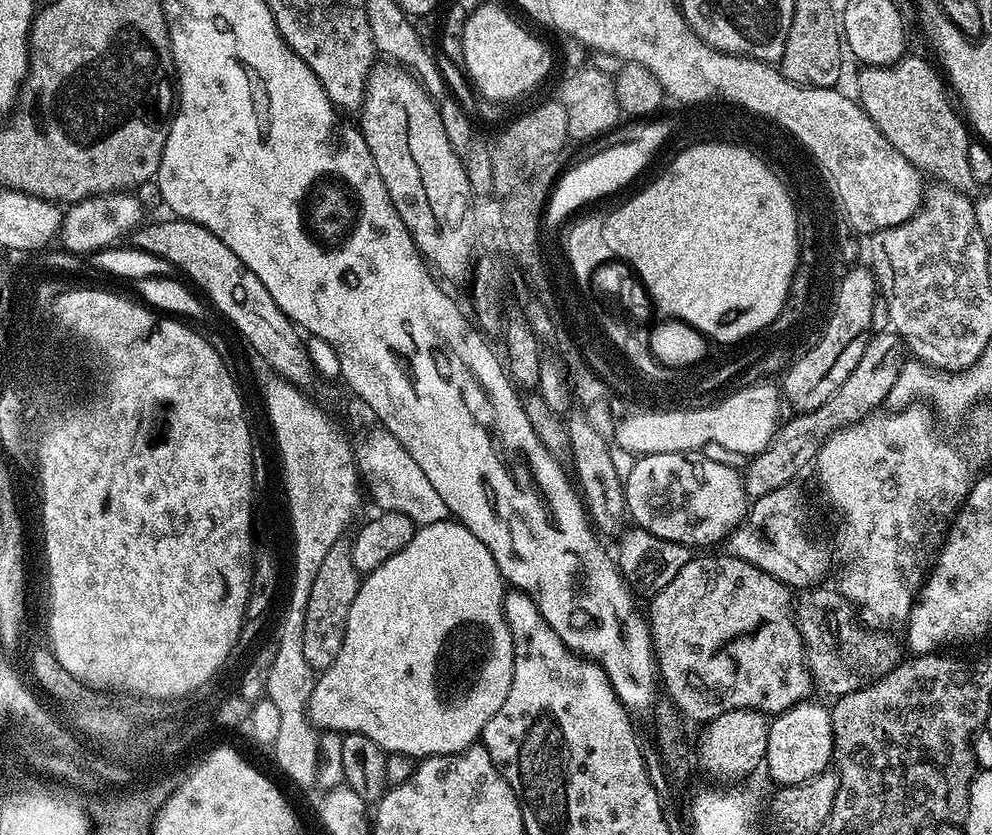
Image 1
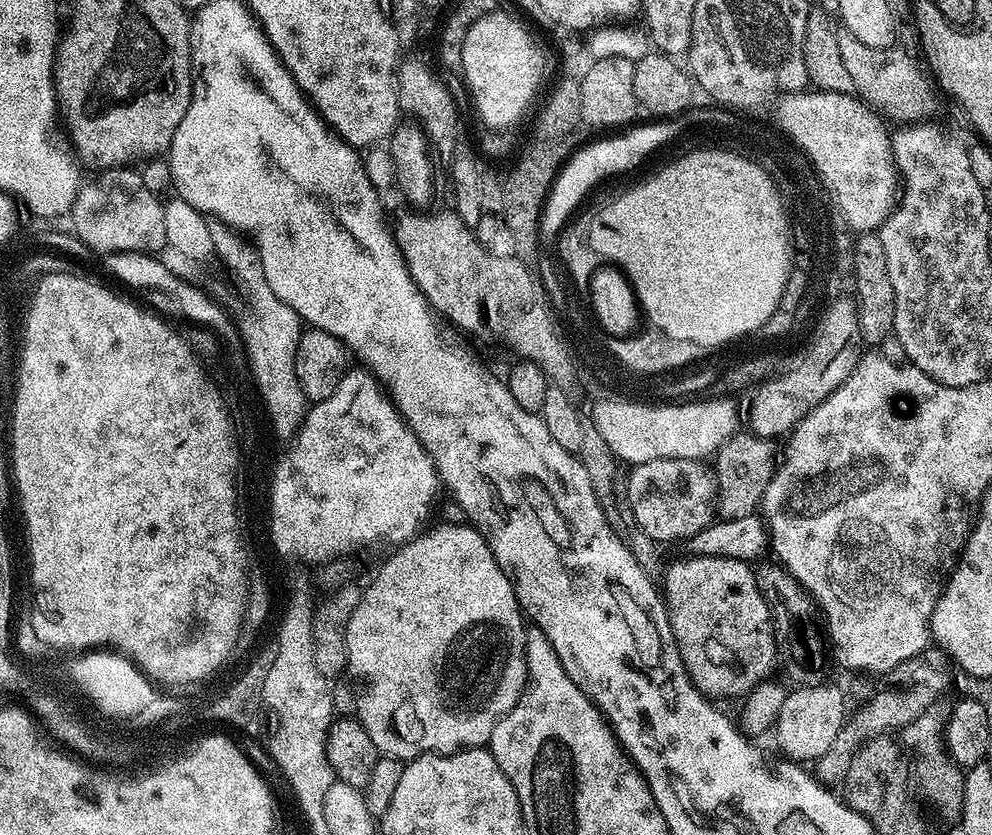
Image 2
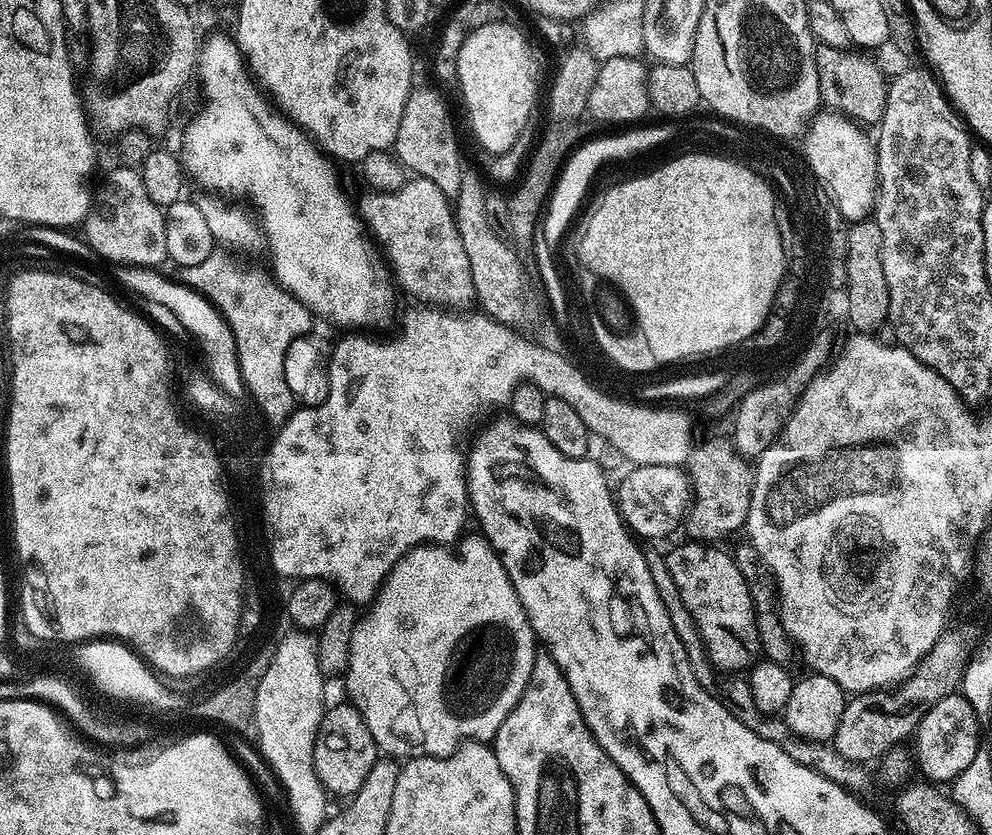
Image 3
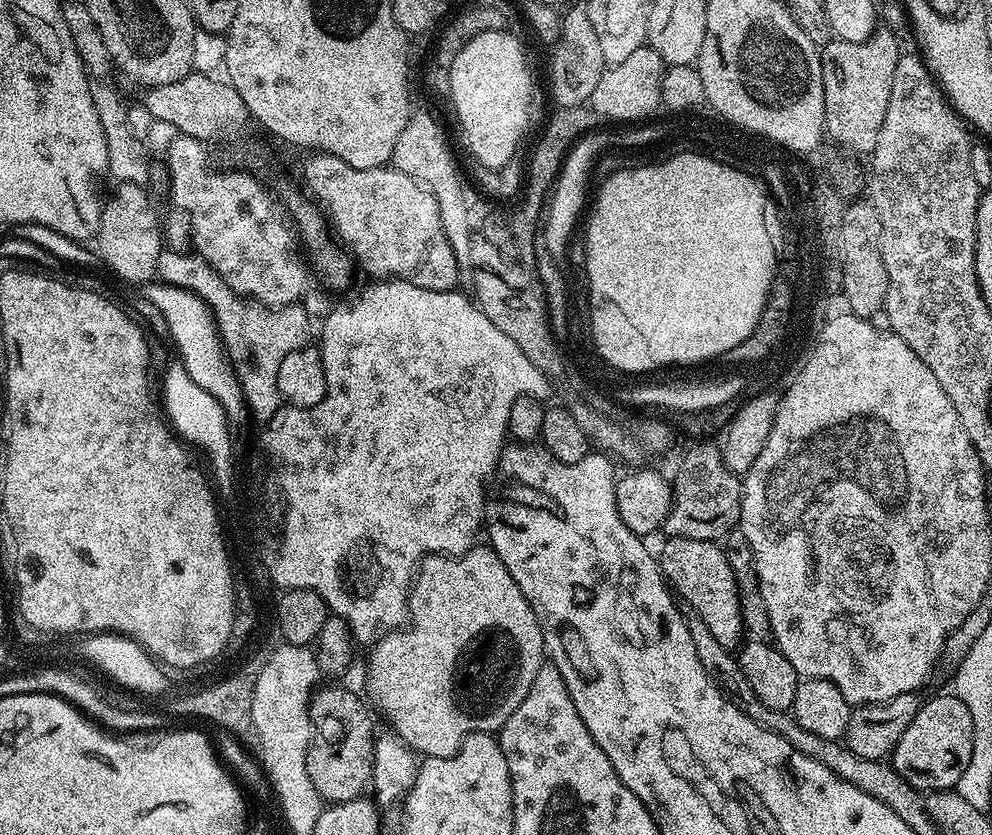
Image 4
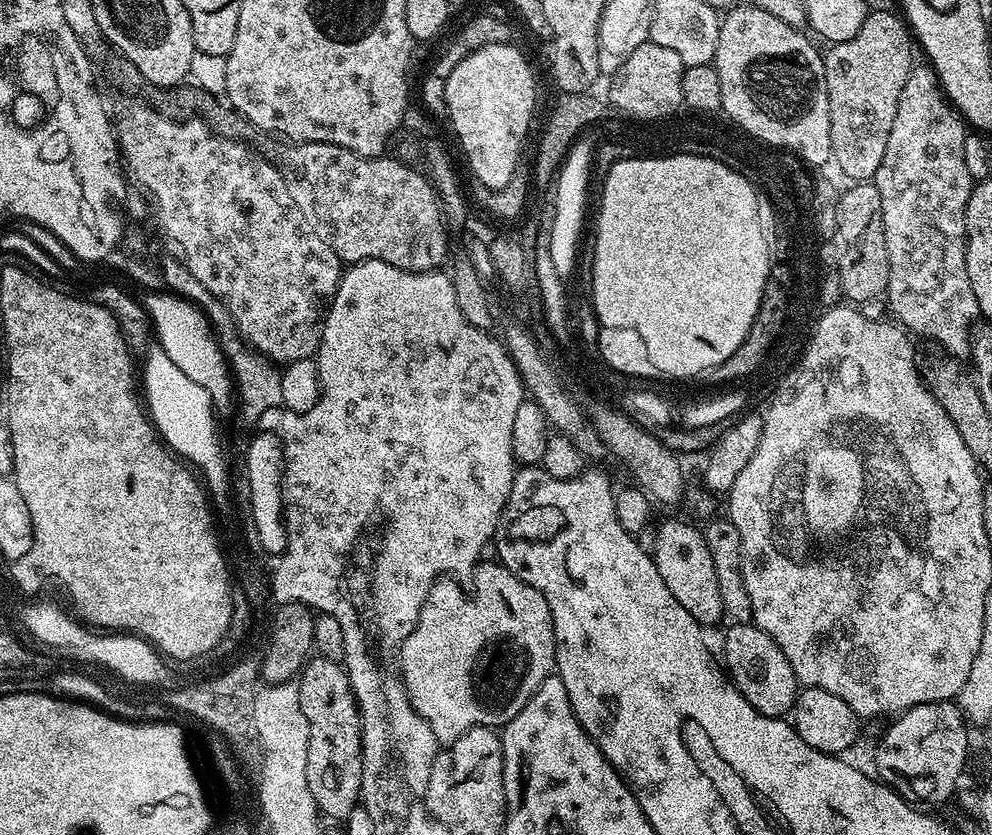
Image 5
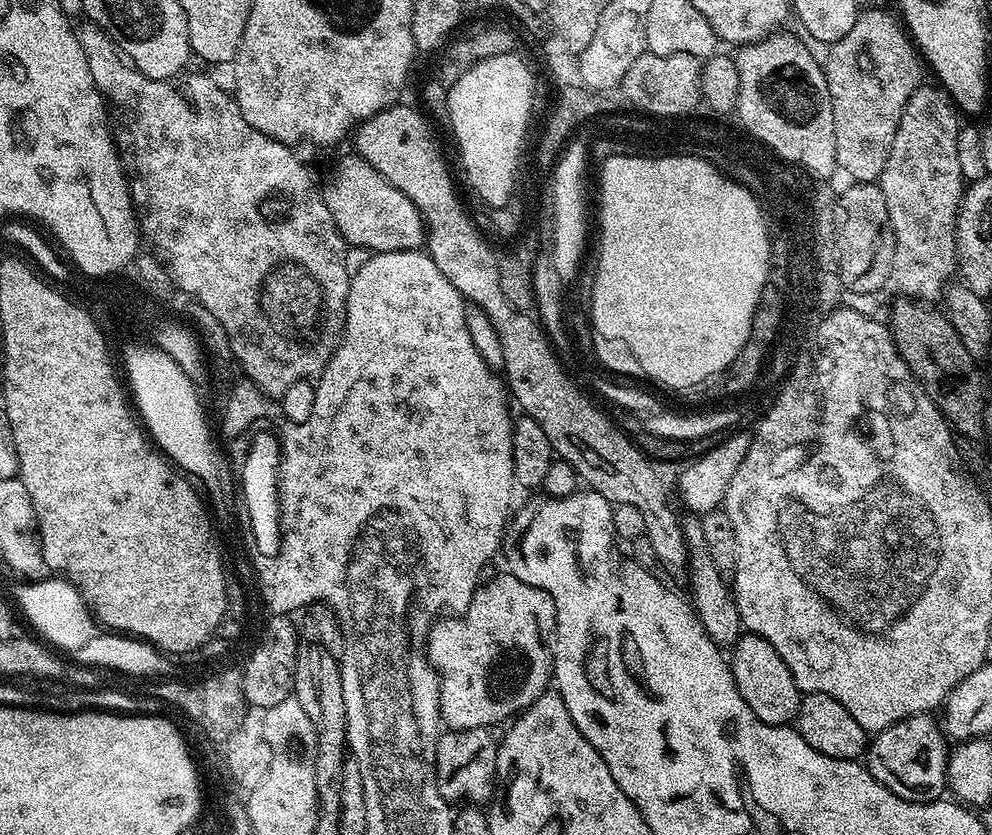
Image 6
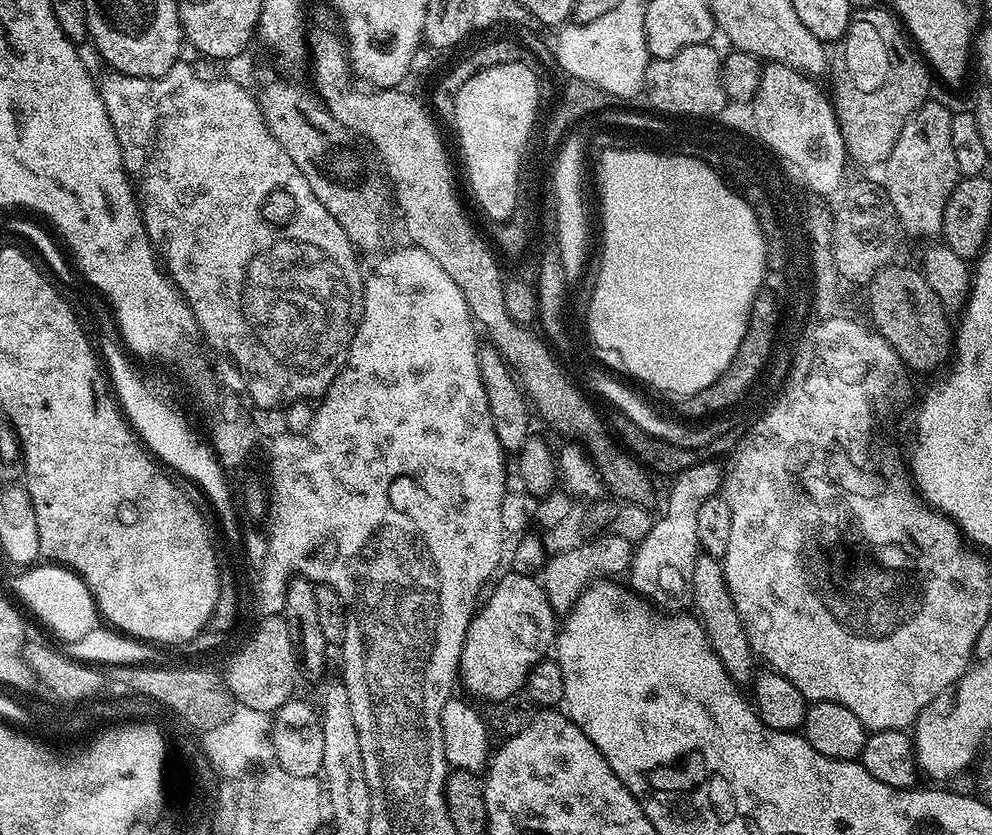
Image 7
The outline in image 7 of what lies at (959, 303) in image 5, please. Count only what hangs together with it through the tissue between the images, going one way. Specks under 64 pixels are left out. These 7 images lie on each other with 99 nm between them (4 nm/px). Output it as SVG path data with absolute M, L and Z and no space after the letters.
M929 102L924 104L902 126L902 134L898 134L898 142L894 142L894 150L890 150L887 160L882 165L884 180L882 187L888 193L890 202L896 211L896 219L912 236L939 237L942 233L942 214L946 210L946 202L954 190L954 186L962 179L958 170L958 162L954 158L954 146L950 142L950 122L953 109L944 104Z

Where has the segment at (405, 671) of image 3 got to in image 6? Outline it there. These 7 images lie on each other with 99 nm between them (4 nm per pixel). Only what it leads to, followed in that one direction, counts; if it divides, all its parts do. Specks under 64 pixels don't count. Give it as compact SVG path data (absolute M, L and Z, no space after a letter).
M497 574L492 581L479 585L476 593L472 596L470 606L462 614L452 614L447 618L441 618L433 624L428 631L428 639L426 641L426 655L428 663L435 670L440 678L440 718L441 721L449 729L458 728L486 728L491 729L492 724L503 725L505 722L511 721L513 717L524 711L525 708L537 700L543 692L549 687L550 677L552 676L552 641L556 631L556 607L550 598L550 594L546 594L546 590L542 590L538 586L530 586L526 582L522 582L518 578L514 578L510 574Z

